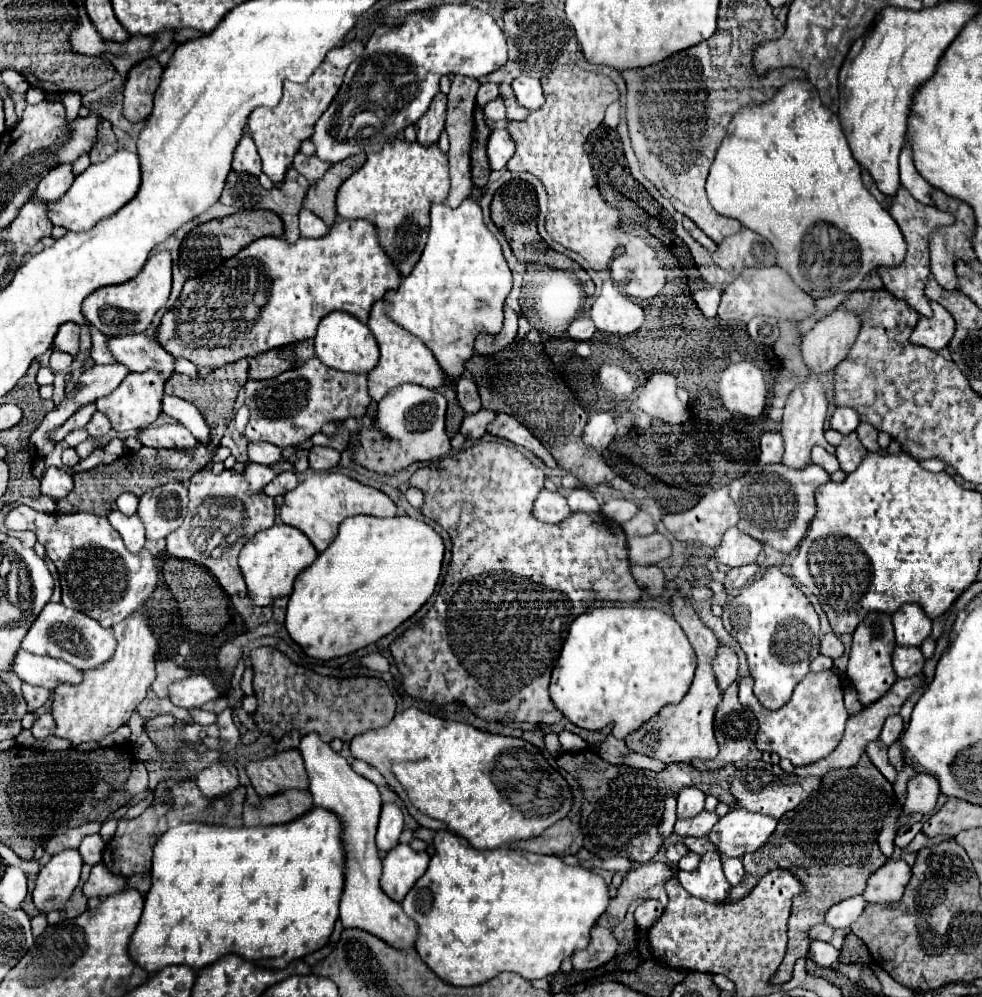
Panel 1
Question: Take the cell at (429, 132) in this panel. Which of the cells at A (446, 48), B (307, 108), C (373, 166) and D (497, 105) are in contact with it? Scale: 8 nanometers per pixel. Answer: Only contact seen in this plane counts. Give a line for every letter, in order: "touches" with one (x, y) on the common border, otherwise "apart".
A: touches (427, 109)
B: apart
C: touches (426, 144)
D: apart

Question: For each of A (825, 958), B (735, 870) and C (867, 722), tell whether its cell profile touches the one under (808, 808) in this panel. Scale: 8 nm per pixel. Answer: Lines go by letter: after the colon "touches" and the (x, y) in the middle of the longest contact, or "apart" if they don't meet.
A: touches (809, 949)
B: touches (743, 873)
C: touches (844, 767)

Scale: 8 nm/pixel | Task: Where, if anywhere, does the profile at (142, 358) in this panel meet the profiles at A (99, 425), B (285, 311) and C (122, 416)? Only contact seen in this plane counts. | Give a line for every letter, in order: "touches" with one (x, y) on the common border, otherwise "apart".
A: apart
B: touches (164, 349)
C: touches (150, 368)

